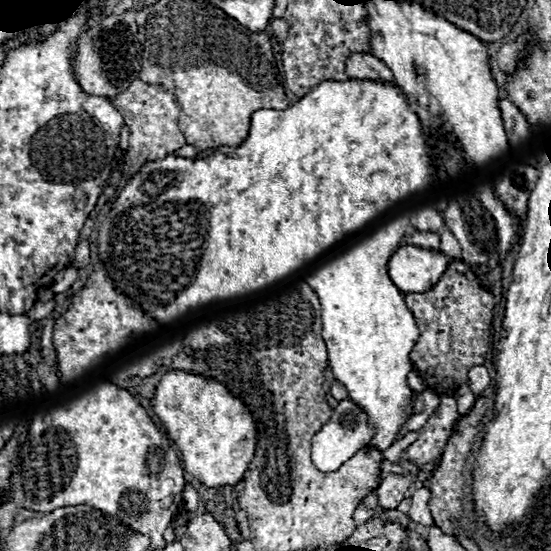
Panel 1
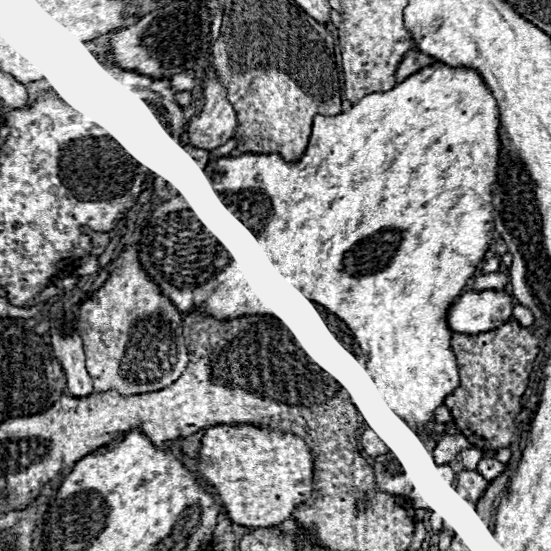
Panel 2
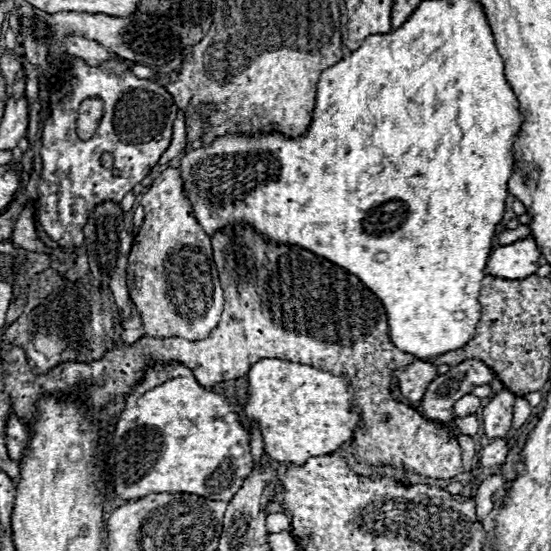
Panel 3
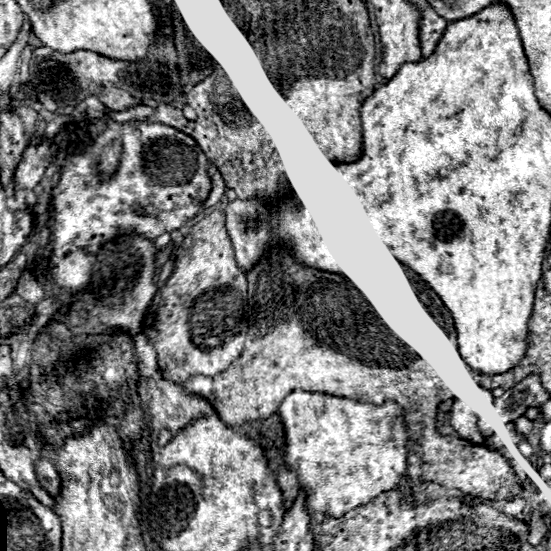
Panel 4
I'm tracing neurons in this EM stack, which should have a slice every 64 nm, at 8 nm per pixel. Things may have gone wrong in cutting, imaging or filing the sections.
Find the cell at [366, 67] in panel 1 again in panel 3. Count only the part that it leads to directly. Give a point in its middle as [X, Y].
[405, 6]

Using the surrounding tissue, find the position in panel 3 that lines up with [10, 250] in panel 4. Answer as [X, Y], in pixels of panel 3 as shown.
[2, 201]

